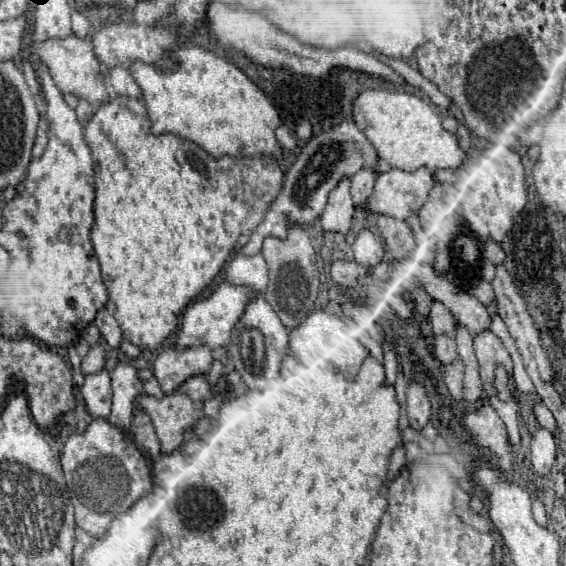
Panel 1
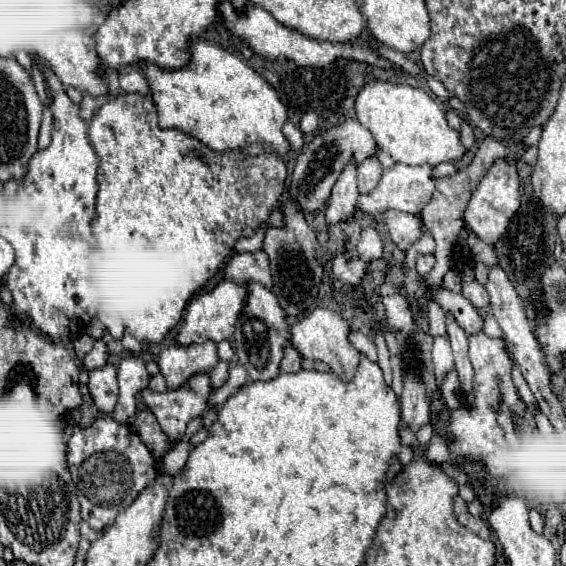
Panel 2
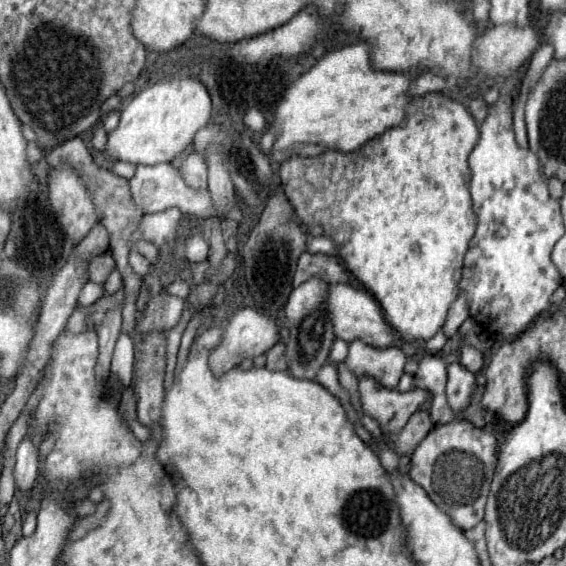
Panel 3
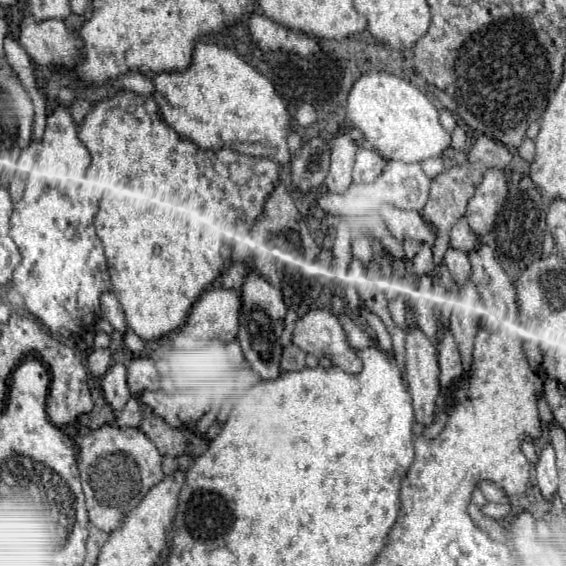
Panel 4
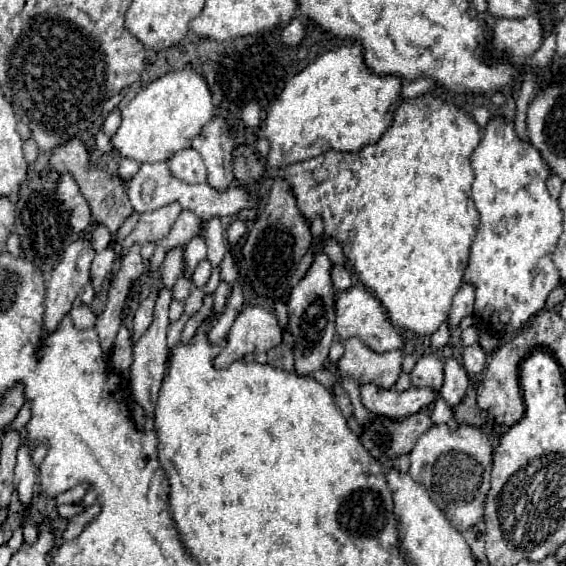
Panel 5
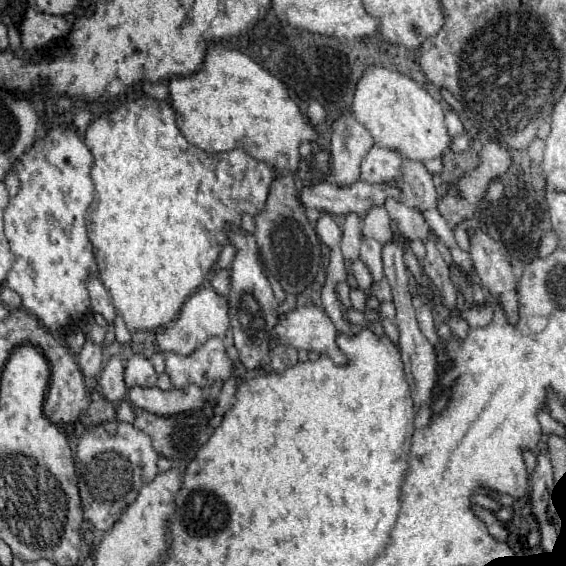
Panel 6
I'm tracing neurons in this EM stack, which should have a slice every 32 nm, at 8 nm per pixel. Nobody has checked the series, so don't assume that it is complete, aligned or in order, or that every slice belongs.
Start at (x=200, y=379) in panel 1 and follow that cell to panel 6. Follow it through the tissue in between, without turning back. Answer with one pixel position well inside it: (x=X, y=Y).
(x=169, y=403)

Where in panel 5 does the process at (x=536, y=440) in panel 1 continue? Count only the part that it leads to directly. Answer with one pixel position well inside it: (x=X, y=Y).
(x=24, y=473)

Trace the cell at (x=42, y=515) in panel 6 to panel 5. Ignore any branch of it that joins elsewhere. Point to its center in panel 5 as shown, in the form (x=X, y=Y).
(x=540, y=491)

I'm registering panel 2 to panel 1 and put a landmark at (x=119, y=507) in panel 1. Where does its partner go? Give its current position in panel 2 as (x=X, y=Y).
(x=123, y=502)

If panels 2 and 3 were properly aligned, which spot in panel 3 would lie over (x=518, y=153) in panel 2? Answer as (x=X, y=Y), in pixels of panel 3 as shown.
(x=47, y=153)

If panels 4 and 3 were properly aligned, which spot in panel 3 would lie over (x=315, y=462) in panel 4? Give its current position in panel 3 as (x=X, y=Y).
(x=257, y=460)

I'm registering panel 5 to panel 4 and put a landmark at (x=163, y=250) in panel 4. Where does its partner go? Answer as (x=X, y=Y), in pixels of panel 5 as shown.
(x=409, y=248)

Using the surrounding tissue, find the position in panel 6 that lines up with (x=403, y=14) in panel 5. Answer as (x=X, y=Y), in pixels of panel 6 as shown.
(x=162, y=14)

